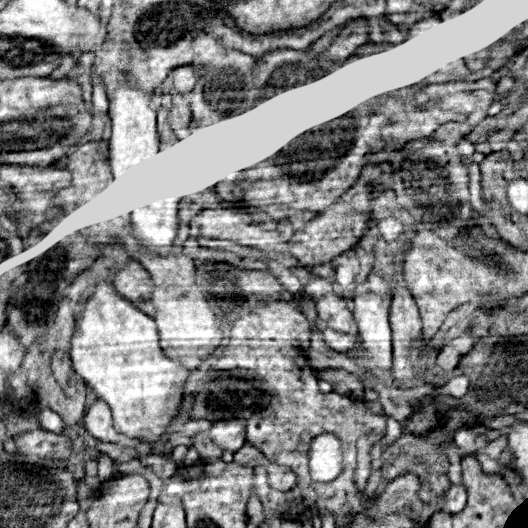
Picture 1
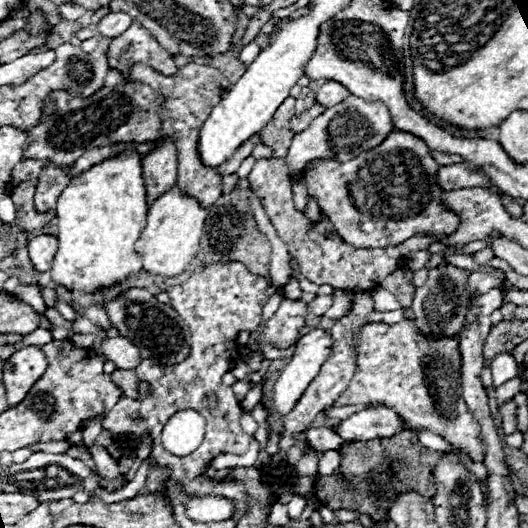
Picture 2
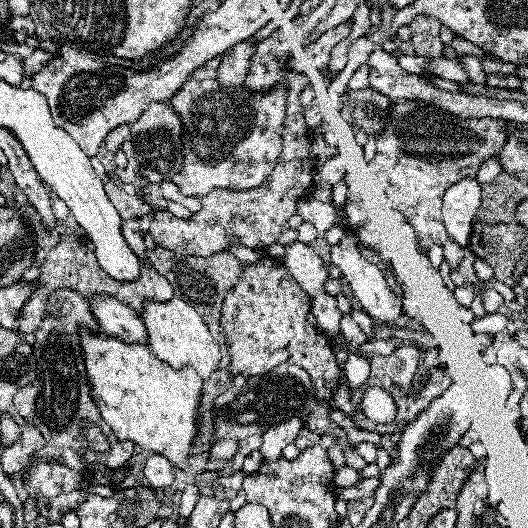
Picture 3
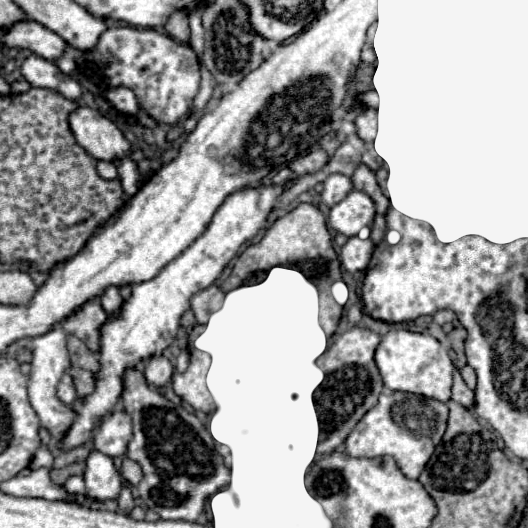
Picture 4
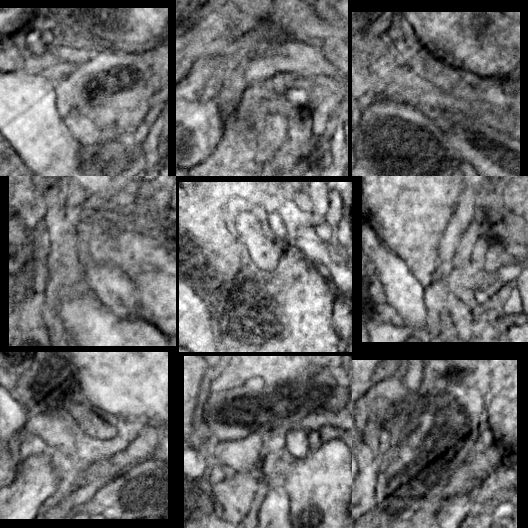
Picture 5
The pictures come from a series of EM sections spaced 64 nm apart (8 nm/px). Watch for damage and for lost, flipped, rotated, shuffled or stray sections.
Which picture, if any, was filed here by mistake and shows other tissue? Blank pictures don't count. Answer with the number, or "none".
4

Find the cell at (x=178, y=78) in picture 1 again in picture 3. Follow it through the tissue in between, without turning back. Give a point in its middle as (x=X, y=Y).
(x=115, y=140)

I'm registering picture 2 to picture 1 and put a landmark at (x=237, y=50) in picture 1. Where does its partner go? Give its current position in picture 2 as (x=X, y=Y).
(x=386, y=106)

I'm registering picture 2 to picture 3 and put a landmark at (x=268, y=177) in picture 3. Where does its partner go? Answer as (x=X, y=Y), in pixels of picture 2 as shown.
(x=361, y=251)

